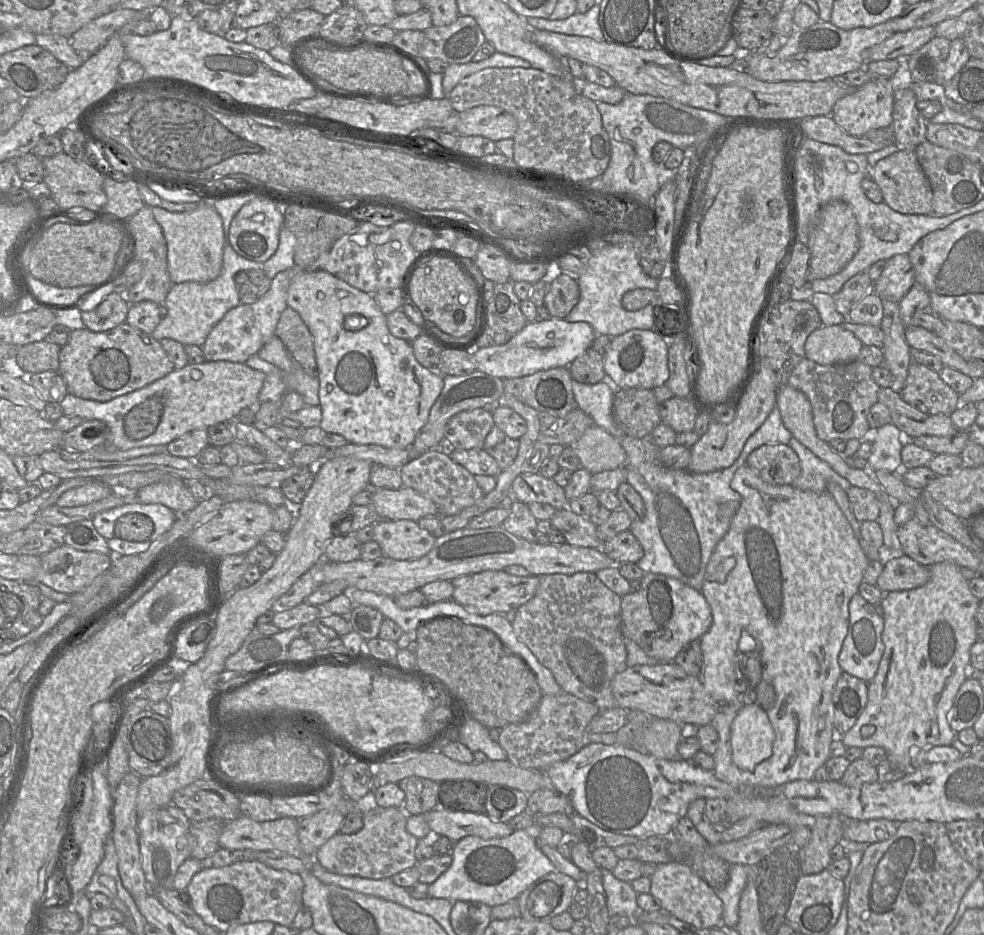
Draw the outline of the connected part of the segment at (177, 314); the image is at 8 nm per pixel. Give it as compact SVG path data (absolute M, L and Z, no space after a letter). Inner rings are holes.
M226 243L223 249L222 270L216 279L205 283L186 281L172 286L164 301L167 314L161 318L158 326L152 332L153 337L158 341L170 338L184 346L202 347L212 328L229 310L240 304L235 274L239 271L252 269L263 269L263 263L242 257L230 244Z

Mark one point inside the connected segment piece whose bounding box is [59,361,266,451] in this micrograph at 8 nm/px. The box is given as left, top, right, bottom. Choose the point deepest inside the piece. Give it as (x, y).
(198, 396)

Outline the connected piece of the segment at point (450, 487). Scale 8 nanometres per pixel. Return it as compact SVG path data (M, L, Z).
M445 447L429 450L411 459L399 469L399 473L403 486L416 490L436 504L439 516L458 514L485 496L475 476L462 465L455 463Z

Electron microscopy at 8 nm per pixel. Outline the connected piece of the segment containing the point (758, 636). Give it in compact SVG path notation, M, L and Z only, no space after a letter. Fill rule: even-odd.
M747 464L741 466L737 469L737 471L735 472L733 479L731 481L731 488L741 495L741 504L740 504L740 507L731 522L729 530L724 535L724 537L717 543L717 545L716 545L716 547L710 557L710 560L709 560L707 567L706 567L706 572L705 572L703 584L702 584L701 590L700 590L709 604L709 606L711 608L711 613L713 616L713 621L712 621L712 624L711 624L709 630L699 639L701 651L702 651L702 656L703 656L703 665L702 665L702 670L701 670L701 674L699 677L702 681L702 684L704 686L706 692L710 696L713 706L716 710L715 716L714 716L713 720L711 721L710 725L717 731L718 736L719 736L718 748L713 755L713 758L715 761L715 768L714 768L713 773L718 780L727 783L733 789L732 795L729 798L727 798L727 800L726 800L727 801L727 820L729 820L730 824L734 824L743 818L755 818L766 825L784 824L791 829L793 842L794 842L796 848L800 849L800 848L804 847L808 843L809 839L811 838L811 828L809 827L809 825L811 825L811 816L797 811L796 808L787 800L787 798L783 794L777 792L777 789L781 785L791 782L791 781L794 781L794 780L813 780L816 770L818 768L820 768L821 766L824 766L826 761L832 756L831 752L830 752L830 745L831 745L831 742L833 741L833 730L835 728L834 727L834 708L833 708L833 702L832 702L832 693L833 693L833 689L835 687L835 684L836 684L838 678L840 677L841 673L843 672L840 665L839 665L839 662L838 662L838 656L839 656L843 641L844 641L844 639L847 635L847 632L848 632L848 625L849 625L848 605L849 605L849 601L854 594L858 593L858 587L861 584L861 582L863 581L864 572L865 572L867 565L869 563L869 559L865 555L865 553L863 552L858 539L855 537L852 526L850 525L850 523L848 522L846 517L844 516L842 510L837 505L836 501L833 499L833 497L828 492L816 493L813 491L797 489L797 488L793 487L793 485L775 486L775 485L768 484L768 483L764 482L757 474L755 474L749 468L749 466ZM743 646L745 646L748 654L752 654L754 657L758 658L758 660L760 662L760 671L761 671L761 676L760 676L759 682L751 688L751 690L754 691L755 695L756 695L755 702L748 703L748 704L744 704L744 699L746 697L746 694L744 696L742 693L739 693L738 691L735 690L735 685L738 684L738 677L741 676L741 671L739 668L739 655L740 655L740 651L743 650ZM749 704L757 705L759 707L761 707L766 712L766 714L768 715L769 720L771 722L771 725L773 727L774 733L775 733L775 739L774 739L773 746L772 746L772 755L768 759L759 763L753 771L741 770L740 768L738 768L734 764L733 759L732 759L732 748L731 748L731 725L732 725L732 722L733 722L734 718L736 717L736 715L738 714L738 712L740 711L740 709L744 705L749 705Z

